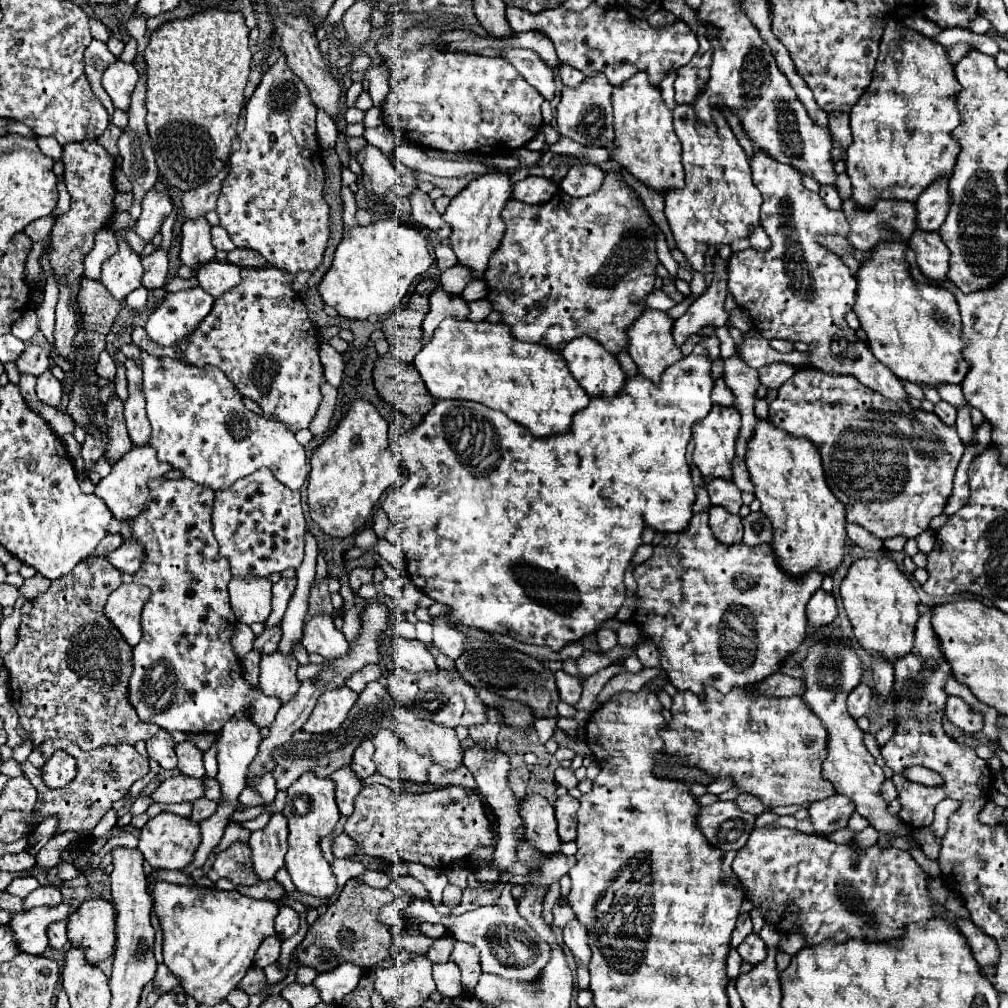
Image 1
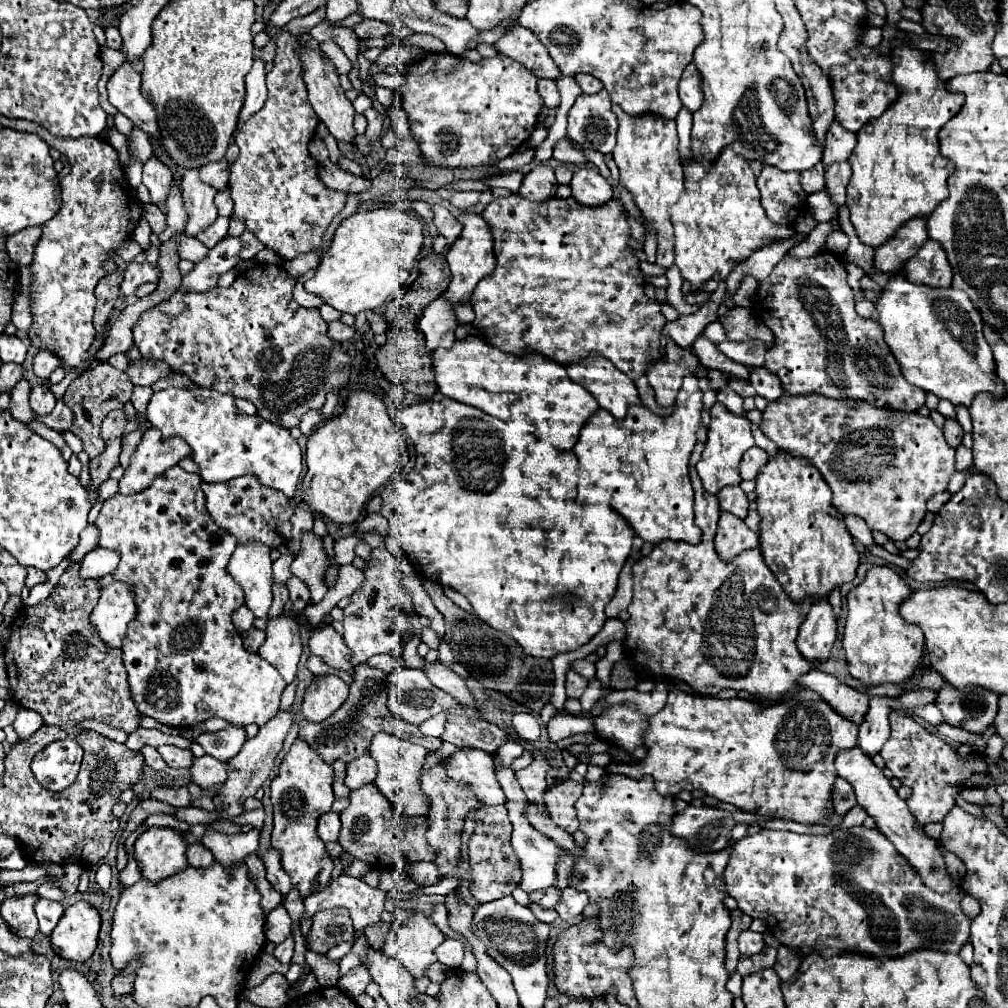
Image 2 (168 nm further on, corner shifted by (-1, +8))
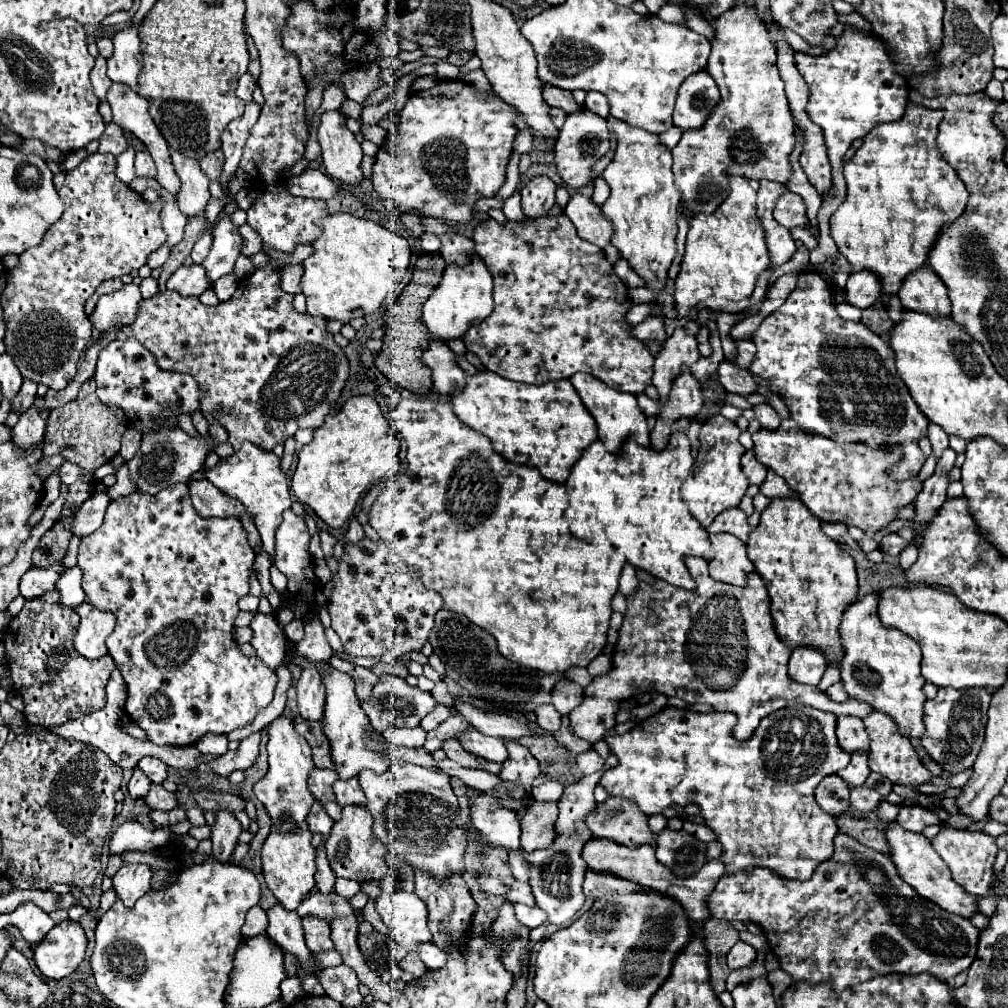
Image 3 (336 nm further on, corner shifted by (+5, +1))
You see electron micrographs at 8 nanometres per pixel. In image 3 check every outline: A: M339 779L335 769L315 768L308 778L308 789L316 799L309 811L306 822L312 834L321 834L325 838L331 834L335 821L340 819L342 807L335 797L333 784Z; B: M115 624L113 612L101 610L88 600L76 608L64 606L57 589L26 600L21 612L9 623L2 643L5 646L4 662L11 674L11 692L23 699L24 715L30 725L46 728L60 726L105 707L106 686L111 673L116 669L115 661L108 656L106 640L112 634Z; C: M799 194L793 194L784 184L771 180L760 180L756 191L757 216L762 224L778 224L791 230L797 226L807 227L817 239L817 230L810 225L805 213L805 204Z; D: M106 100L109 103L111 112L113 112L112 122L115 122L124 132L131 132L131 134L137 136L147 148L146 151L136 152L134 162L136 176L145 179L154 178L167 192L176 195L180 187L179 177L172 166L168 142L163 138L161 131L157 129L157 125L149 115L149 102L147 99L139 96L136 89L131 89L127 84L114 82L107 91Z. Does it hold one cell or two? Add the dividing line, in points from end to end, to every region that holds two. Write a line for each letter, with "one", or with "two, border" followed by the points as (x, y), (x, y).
A: two, border (316, 801), (324, 811), (334, 821)
B: two, border (76, 608), (79, 622), (72, 640), (74, 646), (86, 657), (98, 658), (107, 656)
C: two, border (786, 188), (776, 202), (773, 211), (773, 216), (778, 222)
D: two, border (147, 150), (156, 166), (155, 178)

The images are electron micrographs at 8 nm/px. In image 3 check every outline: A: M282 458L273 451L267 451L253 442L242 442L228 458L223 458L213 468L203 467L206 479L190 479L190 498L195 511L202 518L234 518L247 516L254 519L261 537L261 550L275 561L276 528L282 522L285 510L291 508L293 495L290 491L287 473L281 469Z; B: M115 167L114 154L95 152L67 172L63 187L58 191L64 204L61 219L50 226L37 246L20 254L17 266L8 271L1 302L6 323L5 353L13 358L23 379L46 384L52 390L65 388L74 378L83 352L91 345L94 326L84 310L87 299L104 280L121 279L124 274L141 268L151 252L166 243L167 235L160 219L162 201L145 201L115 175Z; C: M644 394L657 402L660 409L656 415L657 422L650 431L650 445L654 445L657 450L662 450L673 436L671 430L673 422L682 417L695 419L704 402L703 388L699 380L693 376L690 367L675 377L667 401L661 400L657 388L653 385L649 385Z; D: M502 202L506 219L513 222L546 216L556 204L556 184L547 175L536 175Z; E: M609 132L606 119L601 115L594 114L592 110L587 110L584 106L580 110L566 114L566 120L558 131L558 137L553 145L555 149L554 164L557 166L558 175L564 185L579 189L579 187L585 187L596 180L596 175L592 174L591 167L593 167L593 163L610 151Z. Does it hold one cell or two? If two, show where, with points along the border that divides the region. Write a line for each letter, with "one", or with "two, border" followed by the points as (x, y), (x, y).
A: two, border (206, 479), (222, 491), (236, 497), (253, 518)
B: one
C: one
D: two, border (519, 190), (521, 196), (519, 205), (521, 213), (525, 217)
E: one

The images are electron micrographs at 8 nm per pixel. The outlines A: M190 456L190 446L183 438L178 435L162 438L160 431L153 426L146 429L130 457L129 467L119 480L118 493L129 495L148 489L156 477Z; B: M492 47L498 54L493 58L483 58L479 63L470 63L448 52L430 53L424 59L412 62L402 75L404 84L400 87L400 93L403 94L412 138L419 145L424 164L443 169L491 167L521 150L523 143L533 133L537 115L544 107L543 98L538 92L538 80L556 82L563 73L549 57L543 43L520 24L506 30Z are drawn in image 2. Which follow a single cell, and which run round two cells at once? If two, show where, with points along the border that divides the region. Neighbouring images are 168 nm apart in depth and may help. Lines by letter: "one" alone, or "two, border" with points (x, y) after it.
A: one
B: two, border (498, 54), (510, 56), (517, 60), (537, 80)

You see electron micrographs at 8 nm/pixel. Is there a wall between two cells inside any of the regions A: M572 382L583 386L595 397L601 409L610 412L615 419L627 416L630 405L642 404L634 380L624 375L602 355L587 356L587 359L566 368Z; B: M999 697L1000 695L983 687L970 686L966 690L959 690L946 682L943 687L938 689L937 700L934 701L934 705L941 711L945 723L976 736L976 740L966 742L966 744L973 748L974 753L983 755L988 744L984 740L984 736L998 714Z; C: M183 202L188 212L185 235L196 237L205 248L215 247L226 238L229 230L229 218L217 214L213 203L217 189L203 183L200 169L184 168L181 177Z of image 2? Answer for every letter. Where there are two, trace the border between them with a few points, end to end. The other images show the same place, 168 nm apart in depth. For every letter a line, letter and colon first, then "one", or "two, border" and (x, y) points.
A: one
B: one
C: two, border (218, 216), (208, 226), (203, 228), (197, 236)

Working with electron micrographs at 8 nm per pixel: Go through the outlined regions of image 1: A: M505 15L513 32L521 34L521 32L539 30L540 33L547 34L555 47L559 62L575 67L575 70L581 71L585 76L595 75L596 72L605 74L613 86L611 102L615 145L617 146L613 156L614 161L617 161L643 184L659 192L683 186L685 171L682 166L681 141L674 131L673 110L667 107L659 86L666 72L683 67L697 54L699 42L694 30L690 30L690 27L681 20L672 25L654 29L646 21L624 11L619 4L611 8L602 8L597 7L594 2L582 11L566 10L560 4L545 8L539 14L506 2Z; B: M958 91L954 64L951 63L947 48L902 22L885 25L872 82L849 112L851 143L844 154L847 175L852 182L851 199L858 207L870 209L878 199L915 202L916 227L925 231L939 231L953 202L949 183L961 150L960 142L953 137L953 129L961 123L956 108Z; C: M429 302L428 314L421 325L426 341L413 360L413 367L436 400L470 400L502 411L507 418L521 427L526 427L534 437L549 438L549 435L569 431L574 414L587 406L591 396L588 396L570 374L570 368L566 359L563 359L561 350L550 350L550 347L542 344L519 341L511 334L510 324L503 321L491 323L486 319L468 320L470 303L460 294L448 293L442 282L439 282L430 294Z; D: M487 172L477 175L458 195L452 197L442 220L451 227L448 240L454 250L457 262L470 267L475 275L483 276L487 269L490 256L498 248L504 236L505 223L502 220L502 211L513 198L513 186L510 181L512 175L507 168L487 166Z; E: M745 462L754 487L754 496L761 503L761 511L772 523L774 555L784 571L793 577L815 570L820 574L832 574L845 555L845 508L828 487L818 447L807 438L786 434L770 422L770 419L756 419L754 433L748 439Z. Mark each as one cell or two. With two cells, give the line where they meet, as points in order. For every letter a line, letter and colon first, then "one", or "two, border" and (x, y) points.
A: two, border (613, 86), (624, 82), (638, 71), (643, 71), (648, 79), (658, 87)
B: two, border (950, 175), (943, 174), (933, 180), (919, 194), (916, 201)
C: two, border (466, 319), (458, 318), (455, 315), (447, 316), (435, 328), (431, 336), (426, 339)
D: one
E: one

